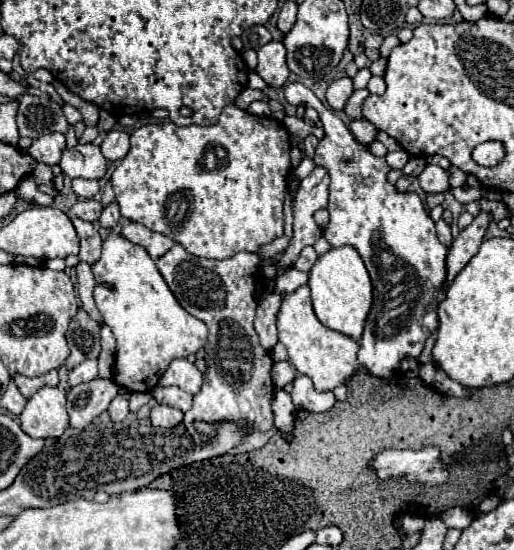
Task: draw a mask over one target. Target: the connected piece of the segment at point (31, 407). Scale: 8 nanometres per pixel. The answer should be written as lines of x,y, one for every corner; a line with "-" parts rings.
42,387
34,393
20,413
20,427
30,437
58,437
68,427
66,391
60,387

